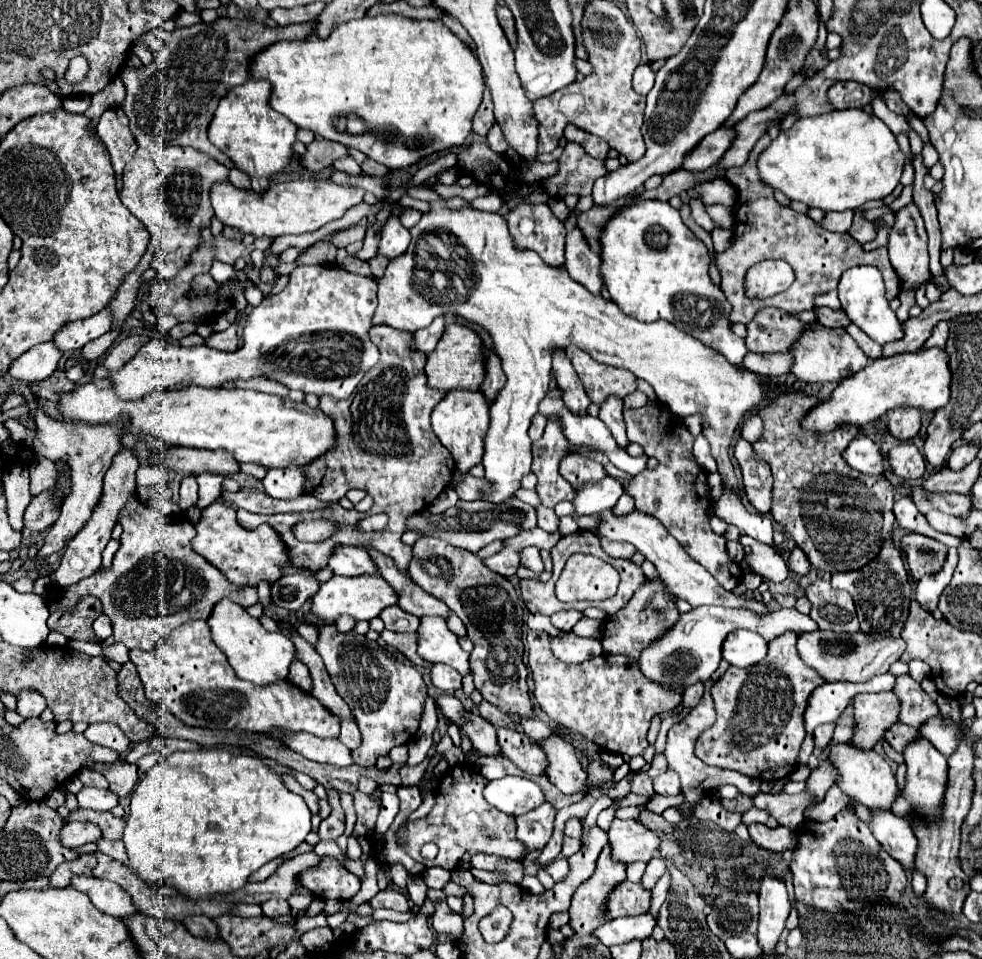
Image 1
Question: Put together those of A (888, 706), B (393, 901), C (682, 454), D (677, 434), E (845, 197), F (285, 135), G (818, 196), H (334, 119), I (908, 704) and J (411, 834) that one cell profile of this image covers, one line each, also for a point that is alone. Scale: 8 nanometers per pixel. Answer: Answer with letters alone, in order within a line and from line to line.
A
B
C D
E G
F
H
I
J

